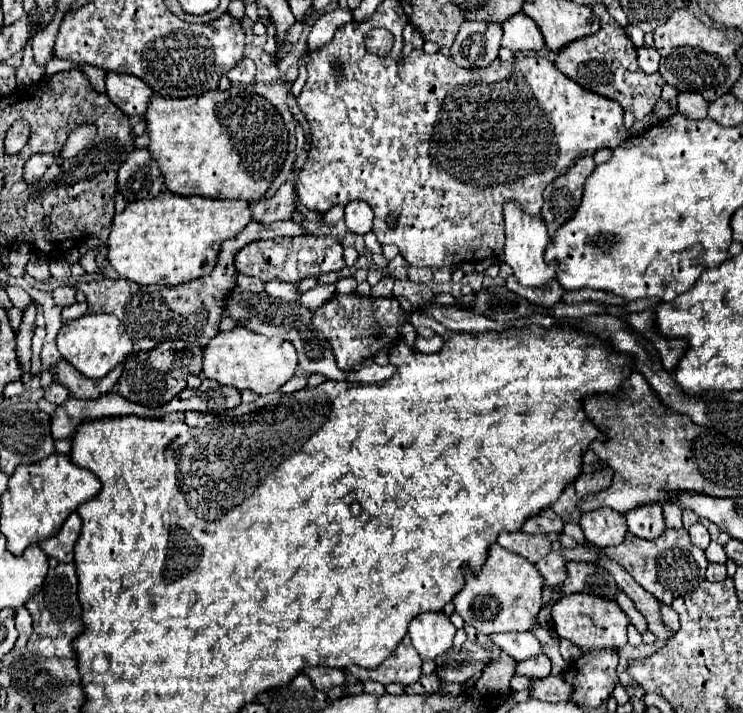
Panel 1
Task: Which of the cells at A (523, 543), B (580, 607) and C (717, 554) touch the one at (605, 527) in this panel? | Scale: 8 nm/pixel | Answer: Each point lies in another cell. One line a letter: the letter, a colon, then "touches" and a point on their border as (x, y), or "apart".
A: apart
B: apart
C: apart

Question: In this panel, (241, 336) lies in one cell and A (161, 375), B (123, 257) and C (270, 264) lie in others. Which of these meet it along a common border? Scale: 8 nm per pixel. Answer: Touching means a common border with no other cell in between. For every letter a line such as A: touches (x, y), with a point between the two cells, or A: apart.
A: touches (202, 361)
B: apart
C: apart

